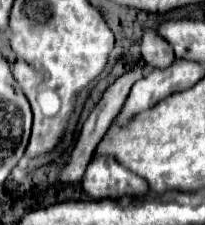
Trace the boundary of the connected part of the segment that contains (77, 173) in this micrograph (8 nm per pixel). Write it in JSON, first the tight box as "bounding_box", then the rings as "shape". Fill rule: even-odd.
{"bounding_box":[60,69,142,183],"shape":[[[132,69],[126,75],[122,75],[120,79],[116,79],[104,93],[102,101],[92,109],[92,113],[88,115],[82,133],[78,137],[78,143],[72,151],[72,157],[66,165],[66,169],[60,175],[60,181],[68,181],[68,183],[78,183],[86,171],[86,165],[90,163],[90,159],[94,157],[94,151],[98,147],[98,143],[102,141],[102,137],[106,135],[106,131],[110,129],[112,121],[116,119],[116,115],[120,113],[130,87],[142,77],[142,69]]]}

